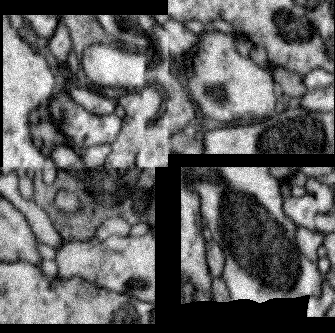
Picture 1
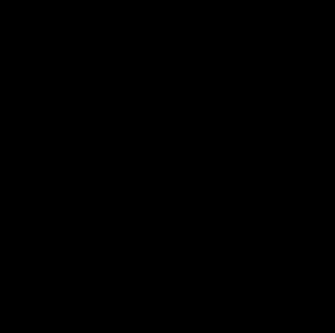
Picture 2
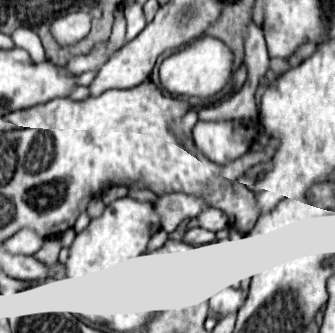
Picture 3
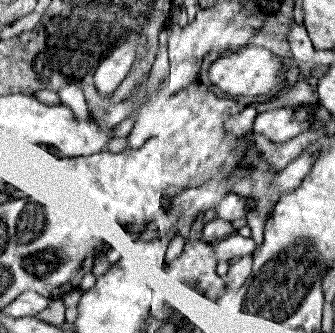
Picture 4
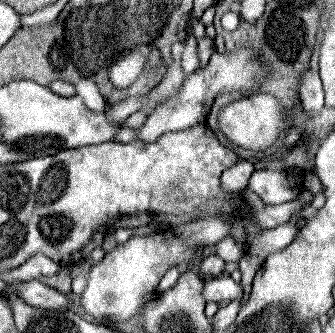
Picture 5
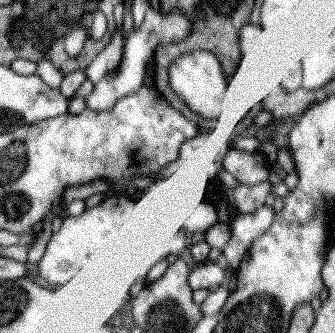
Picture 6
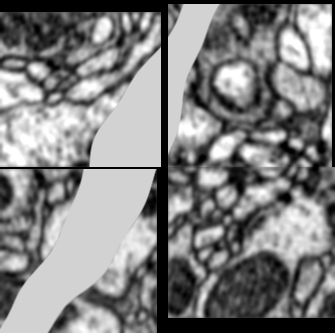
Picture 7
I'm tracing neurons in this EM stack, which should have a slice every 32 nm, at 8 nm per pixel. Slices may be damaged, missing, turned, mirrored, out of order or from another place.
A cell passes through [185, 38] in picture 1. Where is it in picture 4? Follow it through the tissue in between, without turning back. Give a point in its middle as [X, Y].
[188, 205]

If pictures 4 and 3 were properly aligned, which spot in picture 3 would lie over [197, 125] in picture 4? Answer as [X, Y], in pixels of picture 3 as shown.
[144, 117]

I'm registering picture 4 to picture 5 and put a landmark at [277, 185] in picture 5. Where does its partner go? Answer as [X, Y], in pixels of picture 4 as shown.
[285, 121]

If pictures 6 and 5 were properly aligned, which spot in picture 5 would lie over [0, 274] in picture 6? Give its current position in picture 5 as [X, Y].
[46, 307]

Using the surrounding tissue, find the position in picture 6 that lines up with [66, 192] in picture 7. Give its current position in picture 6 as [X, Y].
[81, 210]

